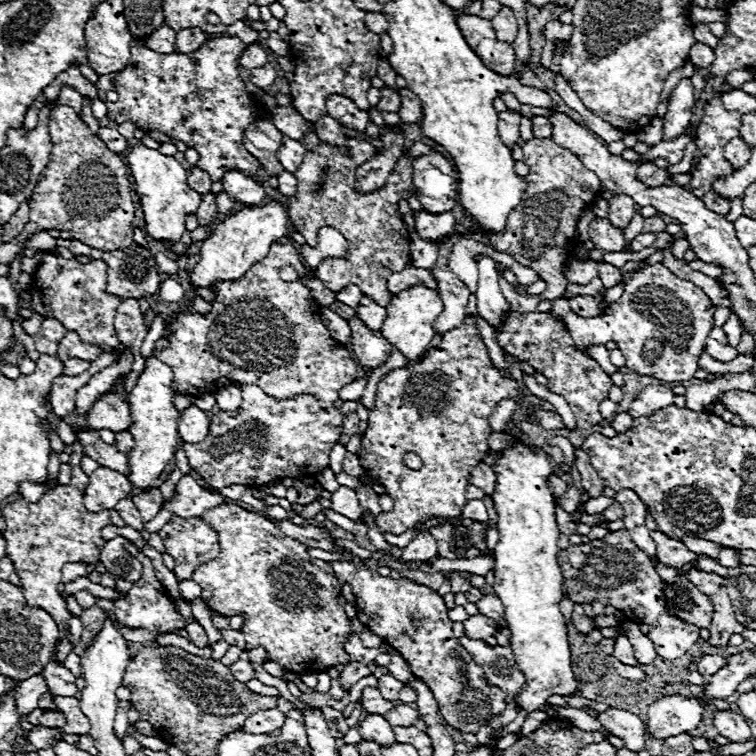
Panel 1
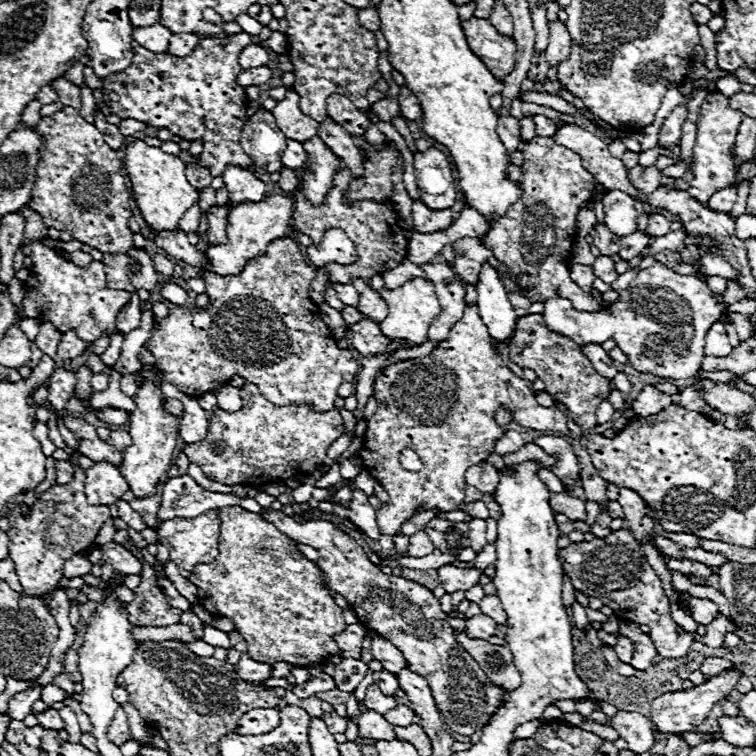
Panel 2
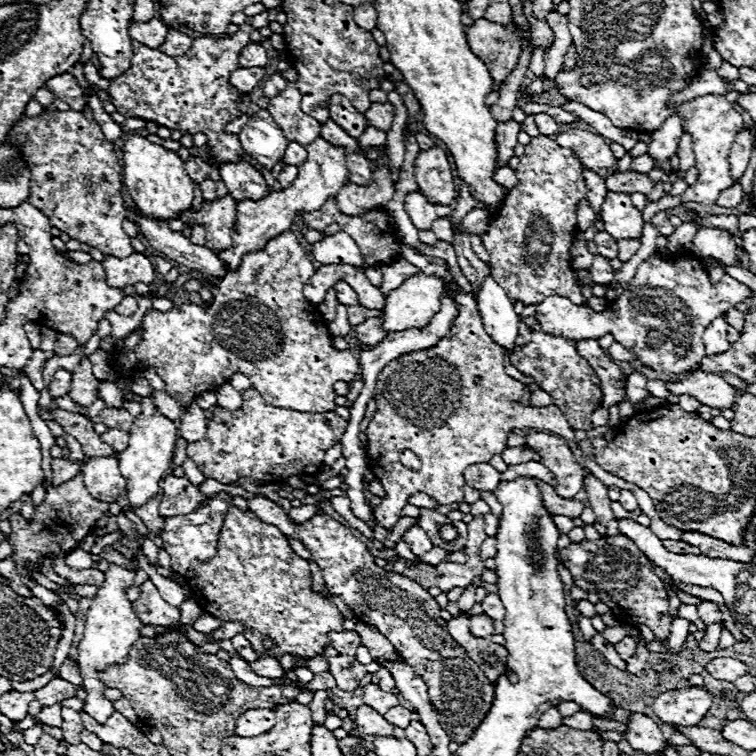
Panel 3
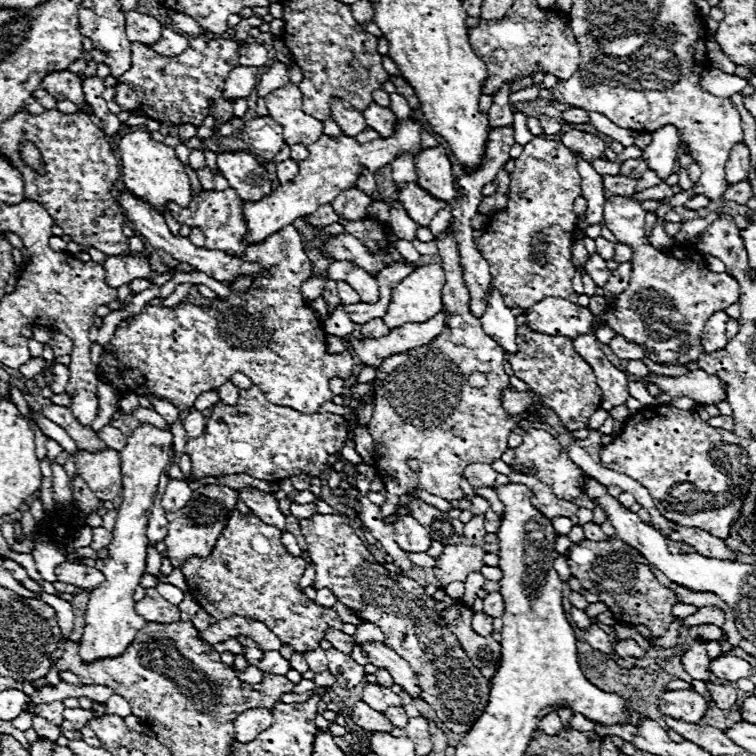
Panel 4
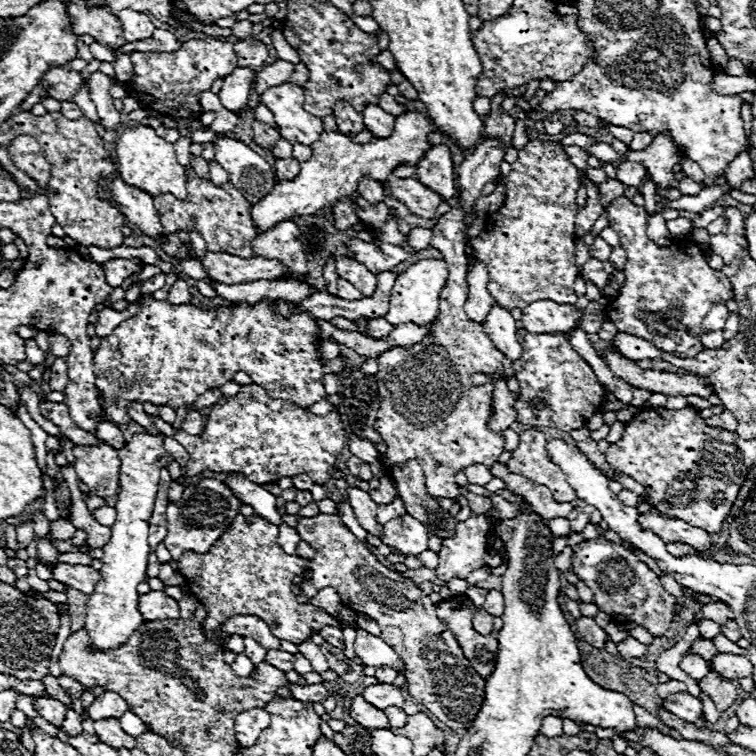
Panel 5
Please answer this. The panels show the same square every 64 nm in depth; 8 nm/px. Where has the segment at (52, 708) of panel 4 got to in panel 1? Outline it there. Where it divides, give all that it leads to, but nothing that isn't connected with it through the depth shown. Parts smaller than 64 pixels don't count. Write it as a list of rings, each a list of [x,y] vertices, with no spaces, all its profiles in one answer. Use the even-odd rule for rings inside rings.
[[[46,710],[46,712],[38,718],[38,724],[44,726],[44,728],[64,728],[64,726],[66,726],[66,718],[64,718],[60,712]]]

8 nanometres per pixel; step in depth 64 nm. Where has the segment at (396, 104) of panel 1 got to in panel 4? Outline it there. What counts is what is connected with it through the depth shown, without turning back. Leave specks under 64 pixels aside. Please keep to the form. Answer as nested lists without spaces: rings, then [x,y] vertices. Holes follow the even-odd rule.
[[[372,102],[372,104],[364,110],[364,120],[366,120],[368,128],[376,130],[382,138],[392,136],[394,120],[396,120],[396,116],[392,114],[392,110],[382,108],[382,106],[378,106],[378,104],[374,104],[374,102]],[[388,124],[390,124],[390,134],[388,134]]]

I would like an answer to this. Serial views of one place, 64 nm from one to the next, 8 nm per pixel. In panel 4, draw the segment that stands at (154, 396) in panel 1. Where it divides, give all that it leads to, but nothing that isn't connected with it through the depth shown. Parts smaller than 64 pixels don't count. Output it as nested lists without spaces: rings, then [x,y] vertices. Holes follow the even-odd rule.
[[[142,424],[128,436],[128,444],[118,452],[122,460],[122,502],[116,508],[118,518],[114,524],[114,538],[106,546],[108,558],[104,558],[104,582],[92,590],[90,602],[86,608],[86,626],[80,642],[80,656],[82,660],[98,660],[98,658],[112,658],[120,656],[126,646],[134,640],[136,632],[144,628],[144,618],[134,610],[134,588],[140,584],[144,568],[146,568],[146,528],[148,518],[146,512],[154,504],[154,496],[158,492],[158,478],[162,472],[168,470],[172,464],[172,432],[160,430],[148,424]]]

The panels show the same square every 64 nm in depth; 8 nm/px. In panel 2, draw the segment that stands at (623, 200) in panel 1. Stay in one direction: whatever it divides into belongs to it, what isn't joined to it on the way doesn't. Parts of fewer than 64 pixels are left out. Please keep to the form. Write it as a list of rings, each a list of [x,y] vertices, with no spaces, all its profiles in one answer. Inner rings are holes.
[[[610,190],[602,198],[604,202],[604,224],[608,230],[624,237],[638,230],[638,212],[632,196],[620,190]]]

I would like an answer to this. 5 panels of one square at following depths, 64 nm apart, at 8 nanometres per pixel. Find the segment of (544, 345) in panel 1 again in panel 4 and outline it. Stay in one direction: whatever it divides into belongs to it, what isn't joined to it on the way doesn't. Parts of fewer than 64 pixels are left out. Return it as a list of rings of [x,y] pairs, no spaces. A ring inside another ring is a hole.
[[[524,324],[518,328],[518,348],[520,352],[508,358],[514,376],[526,382],[534,398],[544,398],[540,400],[542,408],[554,410],[568,432],[586,428],[590,416],[602,404],[602,390],[596,384],[596,376],[592,374],[592,368],[584,362],[582,356],[574,352],[572,340],[564,336],[540,334]]]

